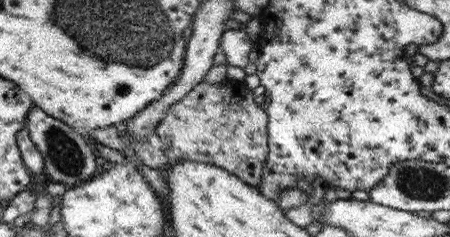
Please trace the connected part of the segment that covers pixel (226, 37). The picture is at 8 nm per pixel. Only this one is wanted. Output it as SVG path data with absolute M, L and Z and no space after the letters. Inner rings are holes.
M244 28L225 29L219 38L219 46L225 55L225 61L242 69L249 61L249 51L257 47L251 42Z

